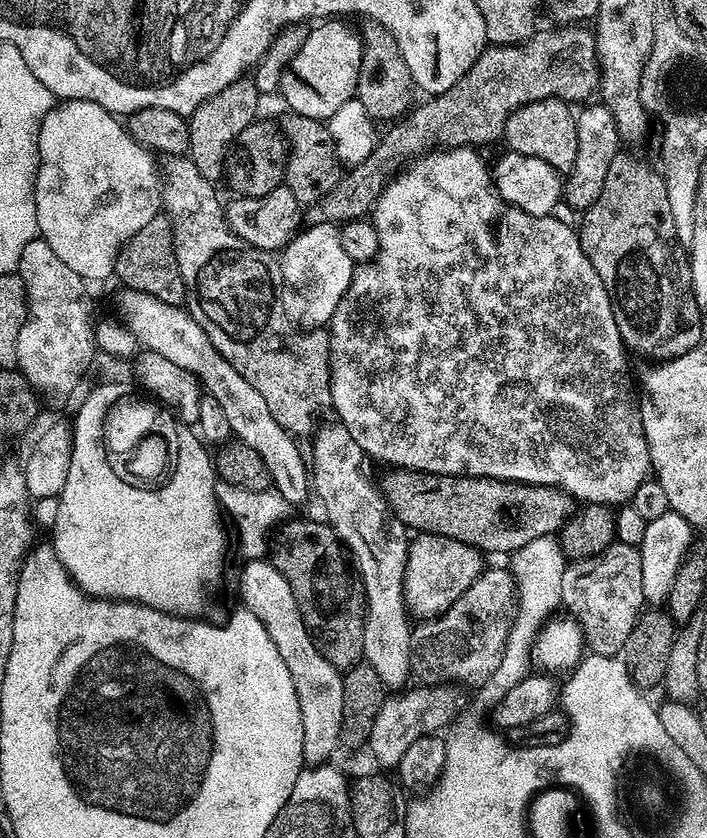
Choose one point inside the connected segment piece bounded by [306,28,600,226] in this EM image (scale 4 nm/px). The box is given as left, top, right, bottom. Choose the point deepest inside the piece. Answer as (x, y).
(561, 62)

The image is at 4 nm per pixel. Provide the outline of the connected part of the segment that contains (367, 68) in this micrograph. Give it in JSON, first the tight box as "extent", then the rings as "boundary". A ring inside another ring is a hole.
{"extent":[355,19,414,122],"boundary":[[[365,19],[364,28],[359,29],[362,46],[362,66],[358,70],[358,86],[355,99],[366,106],[366,114],[370,114],[377,122],[396,122],[413,107],[412,92],[414,85],[412,75],[406,66],[406,58],[402,58],[402,50],[398,50],[398,42],[394,42],[394,34],[386,30],[376,20]]]}

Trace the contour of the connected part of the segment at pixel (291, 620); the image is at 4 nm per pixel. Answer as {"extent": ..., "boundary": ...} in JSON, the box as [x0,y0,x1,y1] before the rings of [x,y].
{"extent":[240,558,344,766],"boundary":[[[252,558],[240,572],[240,596],[244,599],[243,607],[262,626],[266,626],[266,634],[270,634],[270,642],[278,646],[278,654],[282,654],[282,662],[286,662],[286,670],[294,678],[294,690],[298,694],[298,710],[302,710],[302,754],[305,765],[315,766],[329,763],[336,748],[341,747],[342,734],[342,686],[344,677],[341,669],[330,666],[326,658],[314,646],[312,636],[308,632],[306,622],[298,610],[298,602],[294,602],[294,590],[290,590],[290,582],[282,578],[282,574],[267,559]]]}

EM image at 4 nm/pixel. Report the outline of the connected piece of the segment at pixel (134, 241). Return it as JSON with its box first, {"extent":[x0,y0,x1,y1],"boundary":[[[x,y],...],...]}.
{"extent":[118,214,186,305],"boundary":[[[161,214],[150,218],[134,238],[130,238],[120,249],[118,276],[128,280],[129,289],[143,292],[145,296],[156,296],[164,304],[183,305],[186,300],[182,270],[178,270],[178,258],[174,254],[174,234],[168,217]]]}

